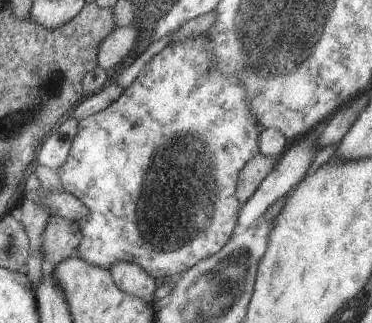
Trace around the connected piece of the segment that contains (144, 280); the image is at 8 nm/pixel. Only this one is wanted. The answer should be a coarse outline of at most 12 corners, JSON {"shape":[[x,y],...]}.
{"shape":[[129,261],[109,267],[122,291],[154,303],[156,281]]}

